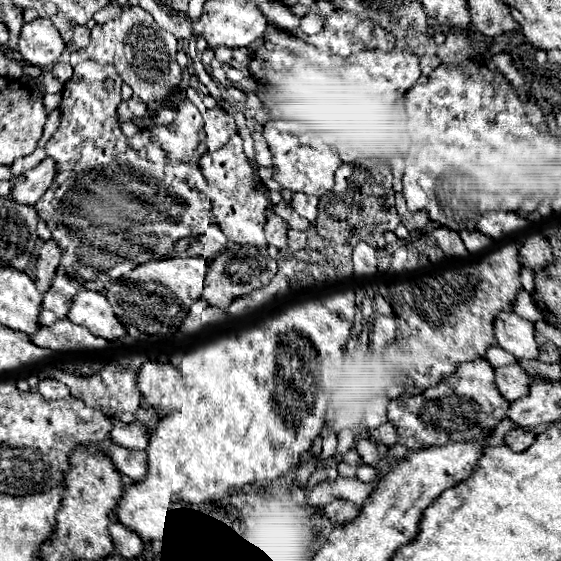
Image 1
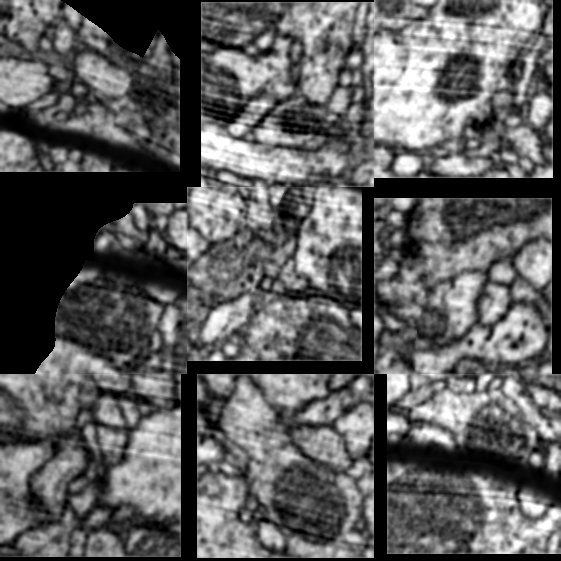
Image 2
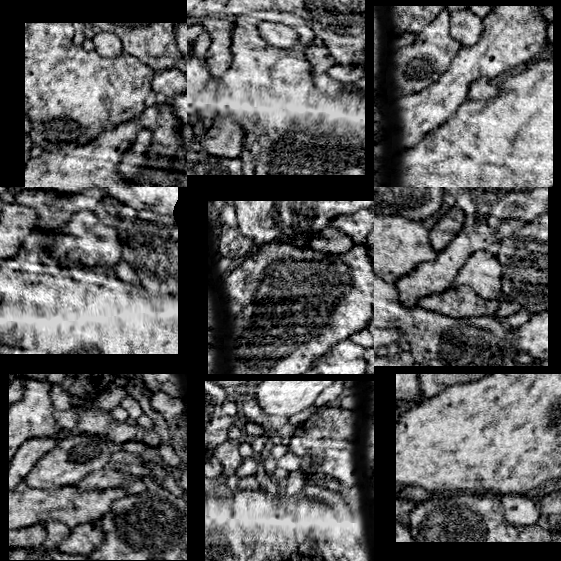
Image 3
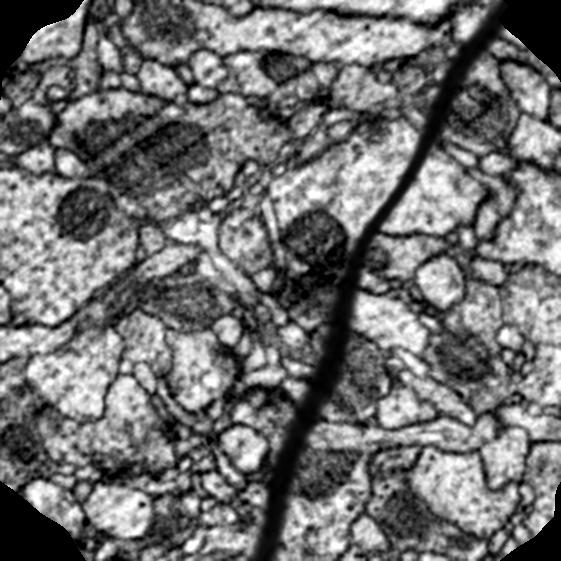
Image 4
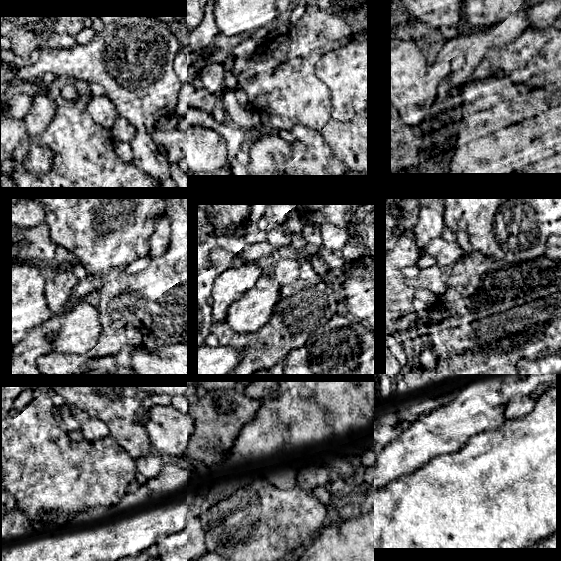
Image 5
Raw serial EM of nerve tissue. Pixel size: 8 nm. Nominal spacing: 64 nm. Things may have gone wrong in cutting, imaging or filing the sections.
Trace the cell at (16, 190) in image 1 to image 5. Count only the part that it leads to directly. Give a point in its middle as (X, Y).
(26, 214)

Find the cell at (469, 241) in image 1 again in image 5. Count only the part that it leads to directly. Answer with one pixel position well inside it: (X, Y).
(559, 247)

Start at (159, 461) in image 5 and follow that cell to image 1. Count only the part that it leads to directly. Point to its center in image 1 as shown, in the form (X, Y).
(126, 436)

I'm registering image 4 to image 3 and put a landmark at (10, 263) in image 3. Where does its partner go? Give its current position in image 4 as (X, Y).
(40, 321)

